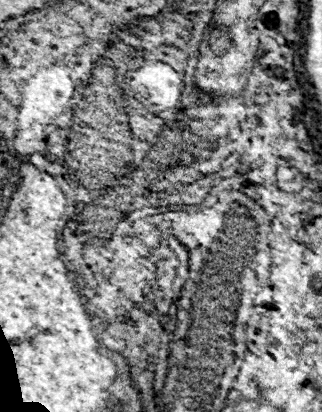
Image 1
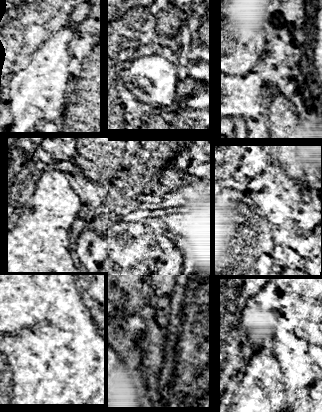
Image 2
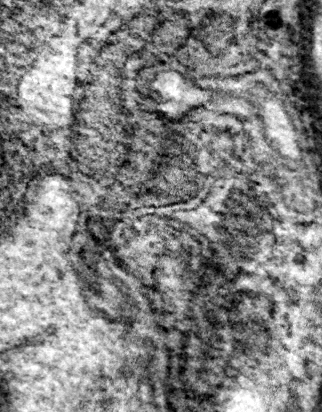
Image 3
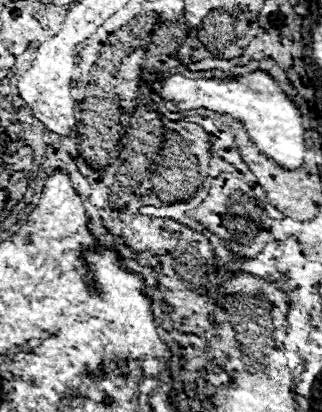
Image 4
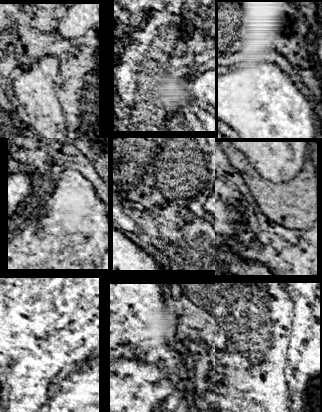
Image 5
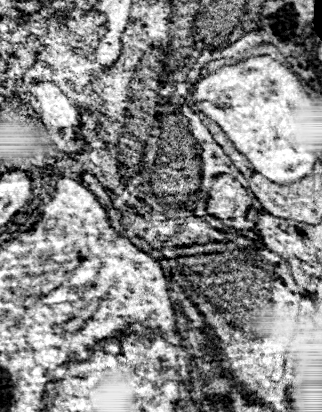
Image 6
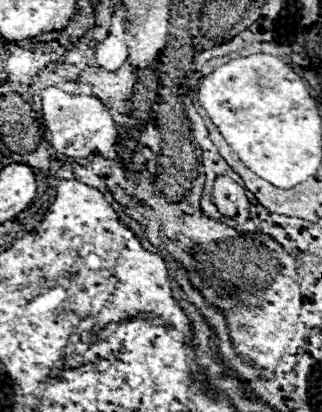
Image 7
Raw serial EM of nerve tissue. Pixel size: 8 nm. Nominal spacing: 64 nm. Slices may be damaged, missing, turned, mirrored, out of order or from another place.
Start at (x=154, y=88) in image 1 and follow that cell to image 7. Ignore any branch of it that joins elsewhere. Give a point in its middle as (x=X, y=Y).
(x=263, y=109)

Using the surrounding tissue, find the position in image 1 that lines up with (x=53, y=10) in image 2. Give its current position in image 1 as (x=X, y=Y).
(x=61, y=16)

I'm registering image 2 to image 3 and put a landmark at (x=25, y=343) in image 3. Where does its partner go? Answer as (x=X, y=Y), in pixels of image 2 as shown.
(x=21, y=334)

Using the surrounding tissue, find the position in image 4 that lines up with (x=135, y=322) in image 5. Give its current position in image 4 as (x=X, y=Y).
(x=133, y=313)

